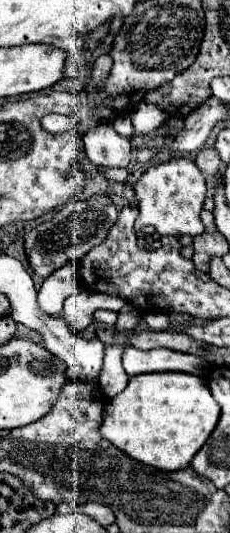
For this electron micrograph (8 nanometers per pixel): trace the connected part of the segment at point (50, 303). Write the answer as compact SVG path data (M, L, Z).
M66 264L64 268L56 270L52 276L48 276L38 290L38 308L46 316L56 316L56 310L62 310L64 300L70 294L80 292L80 284L76 282L76 272L72 264Z

